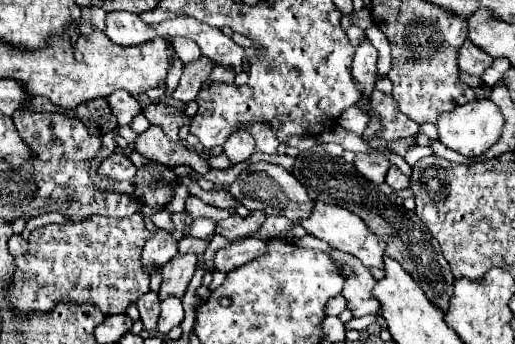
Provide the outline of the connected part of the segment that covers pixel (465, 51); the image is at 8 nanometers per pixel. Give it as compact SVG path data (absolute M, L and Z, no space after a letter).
M465 41L459 47L459 69L467 71L469 75L477 75L481 77L481 73L491 65L493 59L489 59L489 55L485 55L485 51L481 51L479 47L473 47L473 43Z

